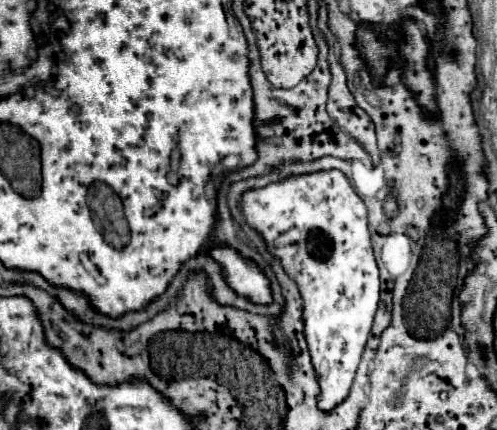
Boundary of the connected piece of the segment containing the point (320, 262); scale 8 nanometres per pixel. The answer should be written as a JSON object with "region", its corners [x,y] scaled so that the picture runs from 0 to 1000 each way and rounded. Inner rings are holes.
{"region":[[[664,393],[588,407],[567,421],[539,426],[535,435],[491,444],[483,458],[483,486],[495,519],[523,542],[535,579],[555,602],[563,602],[575,640],[604,672],[612,719],[612,779],[644,891],[640,947],[648,956],[668,956],[668,947],[684,942],[700,923],[765,700],[765,649],[744,570],[736,477],[716,453],[696,407],[680,393]]]}

